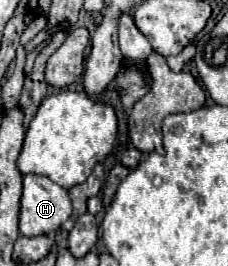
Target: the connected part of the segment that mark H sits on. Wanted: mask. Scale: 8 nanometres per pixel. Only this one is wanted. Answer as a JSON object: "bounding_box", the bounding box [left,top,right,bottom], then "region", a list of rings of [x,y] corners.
{"bounding_box":[19,174,71,236],"region":[[[27,174],[23,178],[19,232],[23,236],[41,236],[57,230],[71,216],[67,190],[47,176]]]}

